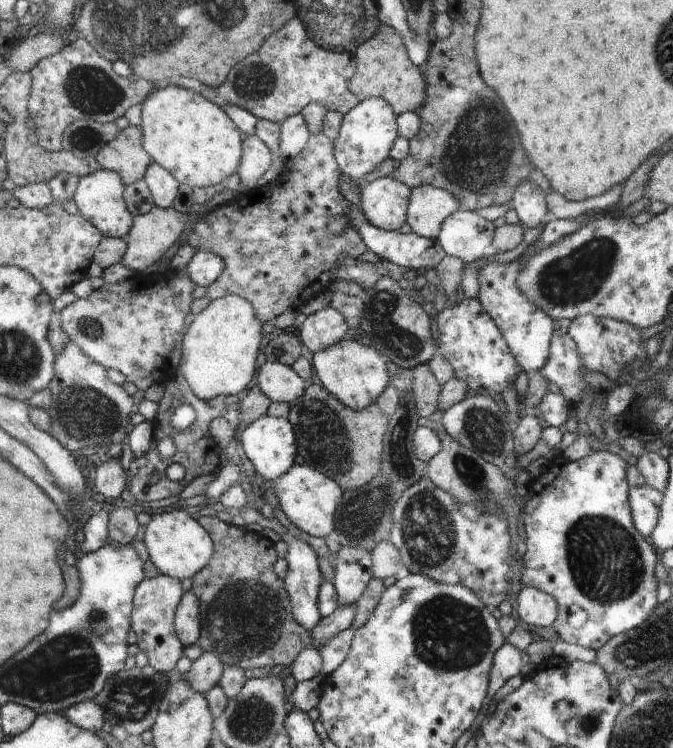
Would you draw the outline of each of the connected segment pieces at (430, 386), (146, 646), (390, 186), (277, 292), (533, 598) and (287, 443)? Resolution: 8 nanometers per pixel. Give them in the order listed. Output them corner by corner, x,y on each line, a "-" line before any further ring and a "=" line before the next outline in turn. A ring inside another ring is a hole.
428,364
418,365
413,370
412,392
414,393
414,404
416,414
432,416
438,408
438,396
440,396
440,382
=
160,573
157,577
146,579
137,589
135,594
135,613
133,614
134,630
137,633
138,642
142,651
150,659
151,665
160,672
167,673
178,668
178,662
184,658
185,644
180,640
177,632
177,612
185,597
182,581
176,577
171,577
=
380,177
363,184
361,208
368,222
376,228
398,231
406,222
411,187
392,177
=
312,134
300,154
284,164
276,180
261,189
238,195
234,201
220,205
198,220
183,244
190,244
198,251
217,252
226,260
224,274
208,287
206,296
210,301
236,294
255,307
260,322
268,322
288,308
300,308
306,300
335,285
342,256
358,259
365,254
367,248
352,222
348,222
340,234
330,232
326,226
332,216
350,217
350,206
338,190
340,170
336,166
334,150
334,141
326,134
=
524,587
517,595
516,612
529,626
546,628
558,620
558,603
551,594
534,588
=
264,415
244,426
241,437
240,442
248,460
262,478
274,483
294,465
294,457
298,453
298,440
289,419

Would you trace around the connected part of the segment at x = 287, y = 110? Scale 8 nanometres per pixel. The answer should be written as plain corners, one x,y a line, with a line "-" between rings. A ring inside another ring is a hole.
294,16
278,32
270,34
257,51
237,63
222,86
214,88
200,79
183,76
171,82
190,88
222,107
239,106
258,119
280,125
292,115
303,112
312,102
320,102
328,111
343,115
354,109
360,98
352,94
348,86
356,72
356,61
352,54
322,49
307,34
303,21

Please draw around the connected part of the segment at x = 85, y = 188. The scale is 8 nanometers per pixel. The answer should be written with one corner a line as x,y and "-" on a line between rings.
100,169
94,174
84,176
79,184
75,201
81,213
100,230
106,237
128,238
135,225
135,214
132,214
127,203
127,187
122,176
110,169

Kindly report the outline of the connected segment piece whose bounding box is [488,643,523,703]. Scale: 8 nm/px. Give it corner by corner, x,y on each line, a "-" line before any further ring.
510,643
504,644
496,653
495,668
491,669
492,694
488,694
490,703
496,692
506,684
506,681
518,675
520,670
522,670
523,664
520,654
521,651

